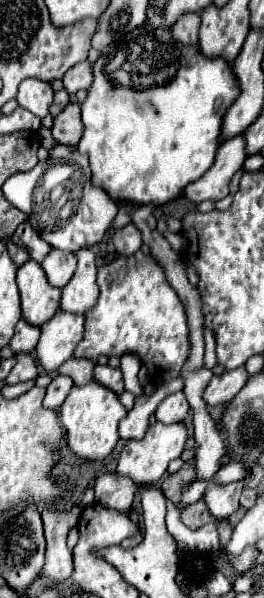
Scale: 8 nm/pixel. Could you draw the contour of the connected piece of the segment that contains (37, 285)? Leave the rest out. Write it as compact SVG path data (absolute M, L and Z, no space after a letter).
M27 260L17 270L17 286L21 294L23 320L29 324L41 326L59 310L61 290L49 286L43 268L37 262Z

